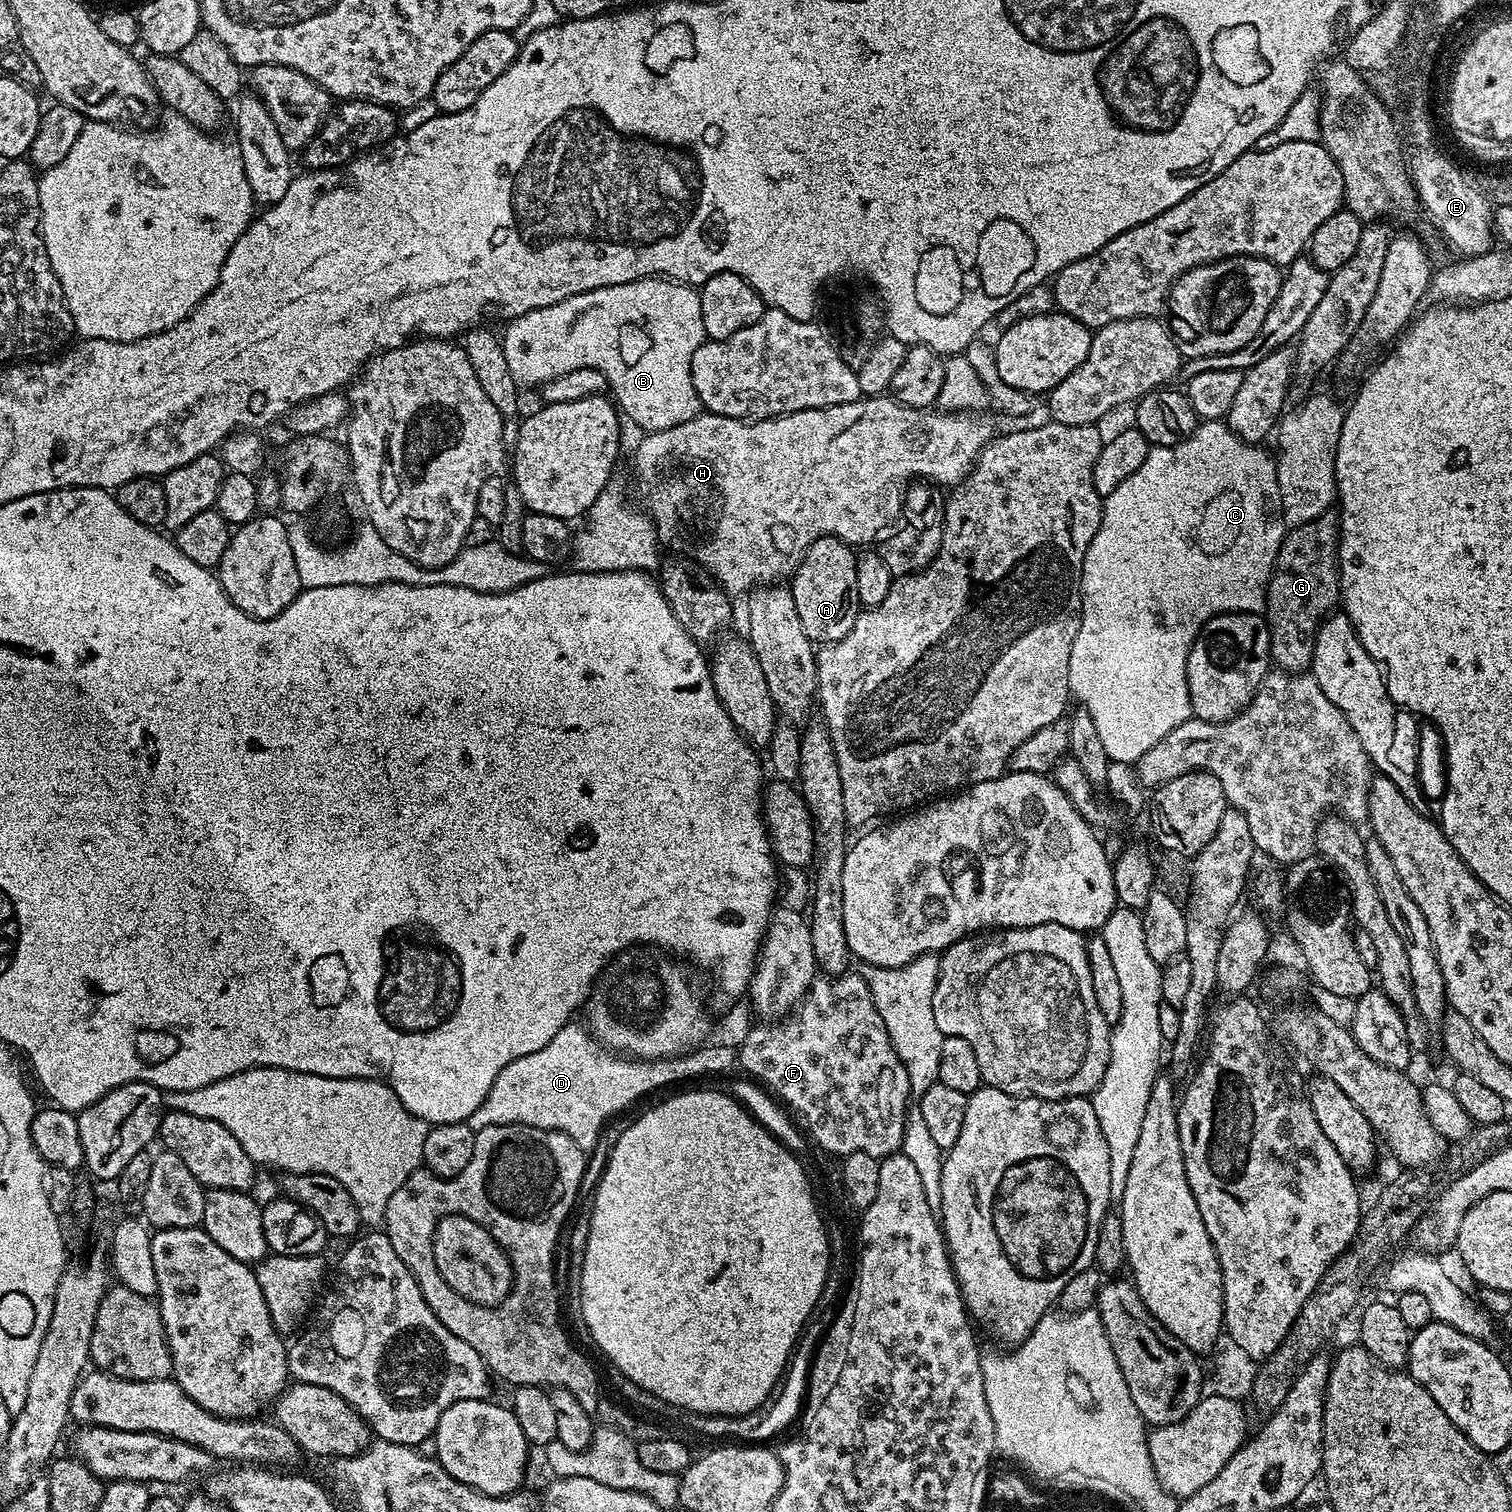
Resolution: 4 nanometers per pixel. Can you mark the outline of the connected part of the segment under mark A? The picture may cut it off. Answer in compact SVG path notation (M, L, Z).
M819 536L808 547L808 553L790 577L794 610L798 610L802 630L806 630L813 645L838 642L846 638L846 634L850 634L850 626L854 626L860 604L856 558L853 545L845 544L836 536Z

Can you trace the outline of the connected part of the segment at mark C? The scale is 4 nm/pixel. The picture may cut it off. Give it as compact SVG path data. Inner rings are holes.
M1205 420L1197 423L1192 435L1174 446L1149 447L1146 462L1114 490L1114 494L1103 497L1104 513L1098 526L1098 534L1090 542L1086 550L1086 558L1082 566L1080 579L1080 601L1082 602L1082 618L1078 626L1078 638L1074 638L1074 650L1070 650L1070 678L1068 691L1075 703L1088 711L1094 718L1094 727L1098 729L1098 739L1105 748L1109 761L1113 765L1135 765L1136 761L1146 754L1146 750L1154 750L1170 730L1182 726L1182 722L1193 719L1190 706L1190 690L1186 678L1186 662L1196 641L1200 627L1211 616L1221 612L1251 612L1260 614L1265 611L1268 602L1268 583L1272 571L1276 569L1278 550L1284 541L1286 525L1282 514L1282 494L1278 490L1278 474L1275 459L1268 457L1267 447L1248 444L1238 438L1228 428L1224 420Z

